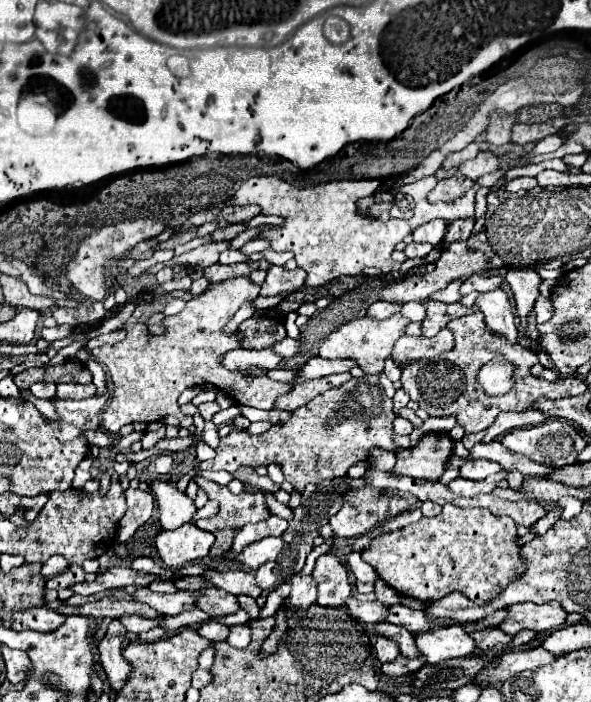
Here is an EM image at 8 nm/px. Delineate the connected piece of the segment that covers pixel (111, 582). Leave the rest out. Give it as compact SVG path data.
M118 563L118 565L110 567L108 571L104 571L102 575L98 575L96 581L92 581L92 583L86 583L86 581L76 583L70 589L76 595L94 595L94 593L106 591L110 587L126 587L126 585L148 587L156 579L160 579L160 577L154 577L154 575L148 575L148 573L142 573L142 571L134 571L134 569L128 569L126 565Z

